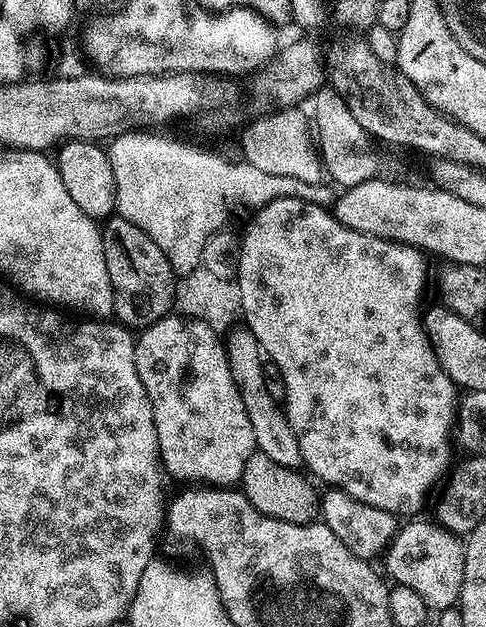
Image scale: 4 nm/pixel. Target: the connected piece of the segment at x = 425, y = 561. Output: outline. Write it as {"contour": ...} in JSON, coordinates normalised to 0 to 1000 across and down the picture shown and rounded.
{"contour":[[[844,828],[844,831],[825,839],[802,863],[802,871],[790,884],[790,896],[794,895],[794,907],[790,914],[811,933],[829,933],[831,936],[848,936],[848,943],[864,947],[864,955],[872,955],[887,974],[907,974],[912,971],[930,971],[944,963],[951,938],[955,936],[955,885],[959,884],[959,871],[953,858],[938,850],[924,850],[907,837],[885,831],[852,831],[860,828]]]}

